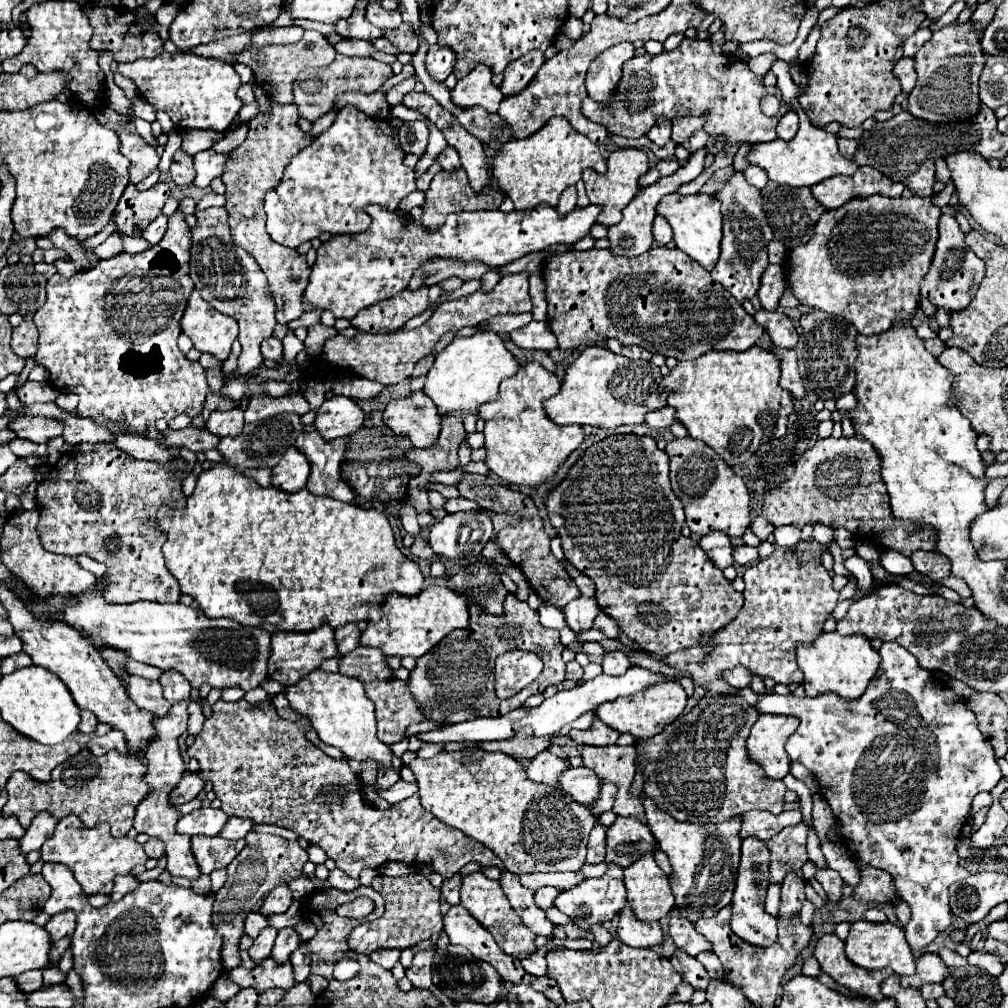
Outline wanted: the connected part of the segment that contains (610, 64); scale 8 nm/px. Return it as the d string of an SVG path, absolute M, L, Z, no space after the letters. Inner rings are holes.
M623 42L603 51L589 67L587 73L587 93L601 107L609 107L617 93L617 85L621 81L623 63L631 59L635 53L633 43Z

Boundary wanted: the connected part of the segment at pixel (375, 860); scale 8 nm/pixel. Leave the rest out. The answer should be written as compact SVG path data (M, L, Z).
M219 699L213 705L213 715L205 721L201 733L195 737L195 743L187 749L189 757L195 757L201 765L203 779L211 781L213 791L217 799L223 803L223 811L231 817L247 817L255 823L273 823L279 827L287 827L295 831L299 837L307 839L311 845L321 847L329 859L335 861L335 865L345 871L349 877L359 879L359 873L363 867L381 867L389 861L401 861L407 865L431 865L435 873L439 873L443 879L449 879L451 875L459 873L459 869L471 861L477 861L483 867L495 865L501 869L501 883L503 893L507 895L513 911L521 917L521 921L535 933L549 939L555 939L553 923L545 917L543 909L539 909L533 901L535 891L525 889L519 883L519 875L509 873L503 863L491 853L491 849L481 847L477 841L471 841L471 837L465 837L459 829L453 829L445 823L441 823L435 815L425 811L421 807L419 795L413 795L397 805L393 805L389 811L377 811L375 807L367 805L361 799L361 785L357 779L357 773L351 771L349 763L345 759L333 759L325 755L319 747L315 747L305 737L307 719L303 717L299 723L285 721L277 715L271 701L251 707L245 699L239 699L235 703L227 703Z

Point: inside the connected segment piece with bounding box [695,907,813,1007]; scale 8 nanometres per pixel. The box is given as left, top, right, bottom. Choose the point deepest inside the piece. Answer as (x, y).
(757, 972)

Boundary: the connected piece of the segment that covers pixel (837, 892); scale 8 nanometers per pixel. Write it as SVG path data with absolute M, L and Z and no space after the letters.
M829 867L827 869L819 869L815 879L823 885L823 891L827 893L829 901L833 901L833 903L841 901L841 897L843 897L843 881L841 881L837 871L833 871Z

